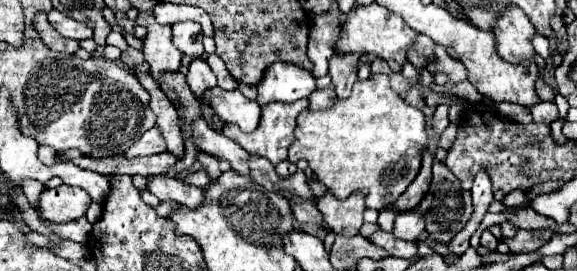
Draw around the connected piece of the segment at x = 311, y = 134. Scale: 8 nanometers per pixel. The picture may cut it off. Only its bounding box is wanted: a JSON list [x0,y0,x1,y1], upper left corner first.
[288,76,428,210]

